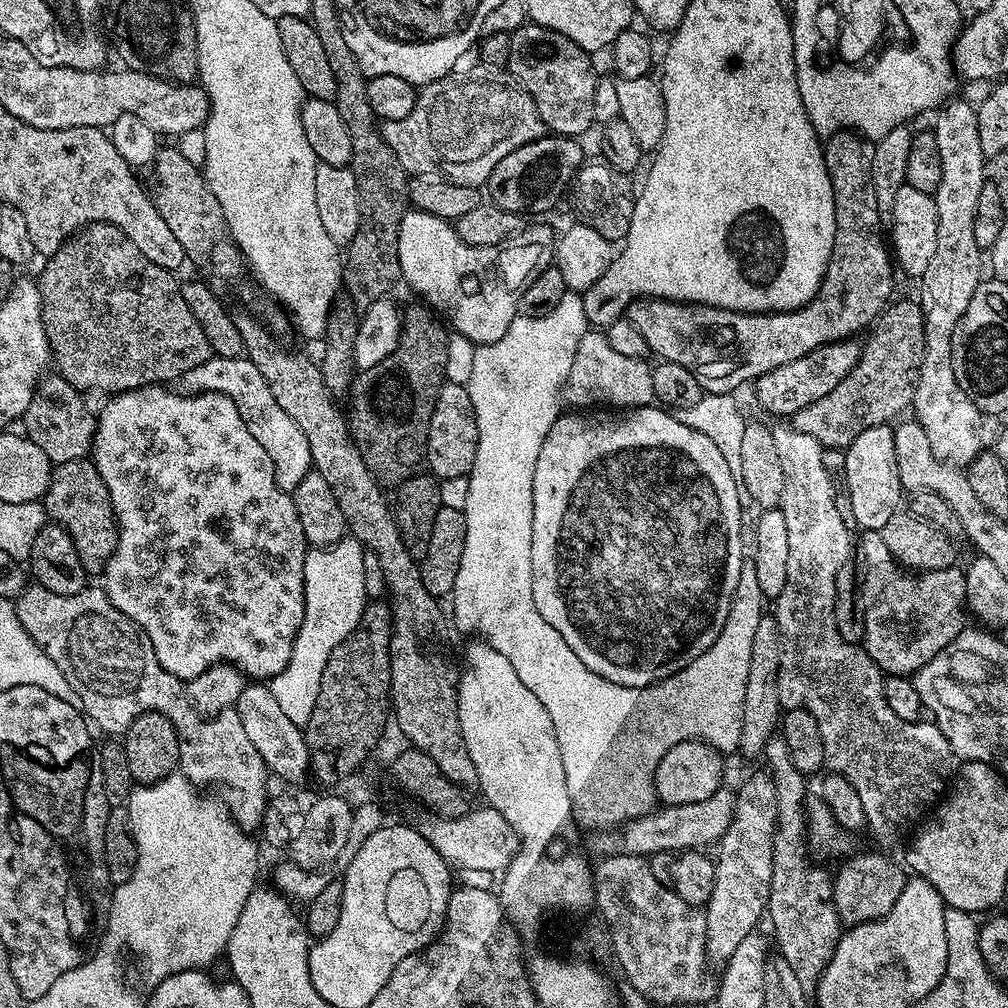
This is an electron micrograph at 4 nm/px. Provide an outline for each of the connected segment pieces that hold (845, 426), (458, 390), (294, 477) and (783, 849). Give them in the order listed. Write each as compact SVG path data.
M893 299L877 316L867 336L850 374L826 398L802 406L795 414L794 427L802 434L810 434L823 448L848 448L862 430L895 421L895 416L907 409L914 398L924 353L924 311L919 303L915 299Z
M446 382L438 390L438 398L434 402L434 414L430 414L430 430L428 431L428 455L426 468L431 475L441 482L467 477L474 466L474 454L478 450L478 422L474 418L474 406L470 402L470 394L463 383Z
M213 354L202 366L194 366L182 377L182 384L189 393L217 392L234 402L238 406L238 414L242 414L242 422L246 422L246 430L254 434L254 438L262 445L262 450L270 454L270 462L274 466L274 478L280 489L292 493L306 478L306 474L313 471L310 458L310 446L306 442L306 434L298 430L298 422L274 402L274 394L270 394L270 386L266 378L262 378L262 370L254 366L254 362L244 356L238 358L222 358Z
M773 736L764 748L763 761L774 782L775 798L778 799L778 822L774 836L774 862L772 863L771 892L768 899L767 917L776 934L780 947L779 959L784 960L798 974L805 990L815 989L824 973L829 958L834 954L842 935L840 916L833 906L831 875L812 864L807 845L807 811L805 775L797 770L781 736Z

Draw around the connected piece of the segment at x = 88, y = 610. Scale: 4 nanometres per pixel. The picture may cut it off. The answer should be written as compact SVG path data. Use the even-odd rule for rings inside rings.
M39 586L25 587L24 591L19 596L15 597L14 603L16 606L16 613L18 614L18 622L22 622L22 626L30 638L34 638L34 642L38 647L43 648L45 654L54 662L54 666L58 666L58 670L66 678L69 689L74 693L76 692L75 699L78 701L79 707L82 709L85 717L97 729L101 728L104 732L116 732L116 734L123 734L130 726L130 722L134 722L134 718L138 718L147 712L157 712L166 718L170 718L170 722L176 728L178 734L178 742L180 743L180 762L178 765L179 775L185 776L193 786L200 790L212 790L208 788L217 788L219 799L222 801L228 813L232 815L233 820L239 828L245 830L253 830L252 828L259 829L264 823L264 811L270 799L270 791L268 792L268 780L270 781L270 773L266 762L262 762L262 754L258 754L258 750L254 750L254 746L250 742L250 738L246 735L246 730L242 726L242 718L236 713L235 708L227 708L222 710L217 716L205 718L201 716L198 710L194 710L192 703L188 701L188 689L185 681L180 680L174 674L170 674L170 670L162 670L162 662L158 662L158 654L154 654L154 646L150 642L150 638L140 627L135 624L130 618L126 618L126 614L122 614L122 610L118 610L110 602L110 598L104 593L103 587L85 586L78 594L70 594L69 596L59 596L53 592L48 592L46 589Z

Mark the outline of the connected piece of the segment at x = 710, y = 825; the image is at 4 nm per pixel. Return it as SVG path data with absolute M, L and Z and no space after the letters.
M721 786L710 798L702 802L690 802L682 806L657 807L637 820L630 820L627 824L617 827L615 831L600 830L595 833L592 848L597 857L606 856L643 856L652 858L655 852L672 852L679 854L685 850L700 850L704 844L715 845L724 835L734 818L736 809L736 792Z

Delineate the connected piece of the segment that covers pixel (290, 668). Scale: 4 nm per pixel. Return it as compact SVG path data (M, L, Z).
M345 538L328 548L309 547L304 555L302 626L294 638L290 662L270 681L274 698L278 698L278 706L282 706L290 722L303 726L310 714L314 714L314 702L318 702L318 690L322 686L322 670L326 670L326 661L362 618L364 605L369 599L362 566L365 551L364 545L354 538Z

